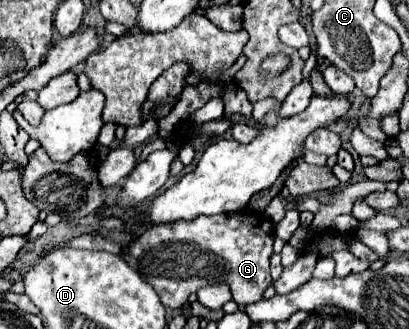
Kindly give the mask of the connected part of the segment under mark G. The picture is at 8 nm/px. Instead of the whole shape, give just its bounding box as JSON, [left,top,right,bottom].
[125,210,273,308]

